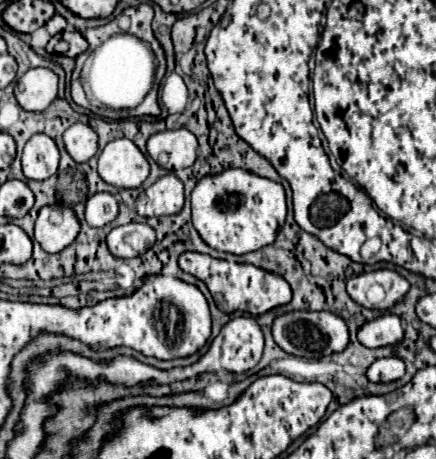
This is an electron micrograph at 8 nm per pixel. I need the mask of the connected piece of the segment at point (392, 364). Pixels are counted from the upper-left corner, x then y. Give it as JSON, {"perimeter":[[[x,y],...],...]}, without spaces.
{"perimeter":[[[388,356],[388,358],[378,358],[374,360],[368,370],[366,376],[370,382],[392,382],[404,376],[404,362],[398,356]]]}

